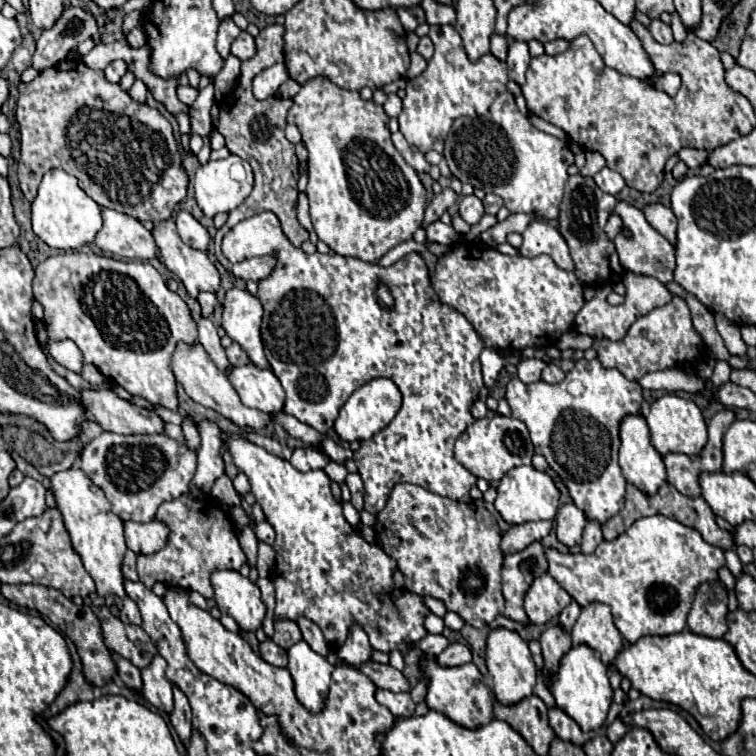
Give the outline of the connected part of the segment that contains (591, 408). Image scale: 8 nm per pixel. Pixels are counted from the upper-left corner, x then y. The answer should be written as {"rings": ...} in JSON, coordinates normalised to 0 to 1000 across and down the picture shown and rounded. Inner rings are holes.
{"rings":[[[788,474],[765,476],[759,487],[749,495],[741,508],[725,508],[712,503],[706,508],[693,508],[685,500],[677,500],[669,511],[669,529],[675,534],[677,550],[690,556],[701,571],[706,598],[717,601],[728,619],[741,630],[757,664],[775,680],[778,688],[799,693],[804,685],[817,680],[825,672],[828,635],[817,616],[820,595],[820,558],[833,548],[847,548],[849,540],[849,511],[825,500],[817,489],[802,489]]]}

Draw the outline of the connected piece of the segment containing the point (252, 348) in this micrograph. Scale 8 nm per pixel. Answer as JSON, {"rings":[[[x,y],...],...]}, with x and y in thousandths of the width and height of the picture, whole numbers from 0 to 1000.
{"rings":[[[307,381],[299,386],[294,402],[294,434],[299,442],[325,463],[331,479],[339,487],[357,487],[349,458],[344,447],[344,426],[347,426],[347,402],[325,384]]]}

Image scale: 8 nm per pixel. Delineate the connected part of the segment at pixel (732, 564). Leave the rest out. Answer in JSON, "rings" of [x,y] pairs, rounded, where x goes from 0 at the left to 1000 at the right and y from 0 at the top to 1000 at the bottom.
{"rings":[[[968,725],[968,728],[960,730],[960,749],[968,757],[968,762],[976,767],[976,762],[981,759],[981,751],[979,751],[979,741],[974,735],[974,725]]]}

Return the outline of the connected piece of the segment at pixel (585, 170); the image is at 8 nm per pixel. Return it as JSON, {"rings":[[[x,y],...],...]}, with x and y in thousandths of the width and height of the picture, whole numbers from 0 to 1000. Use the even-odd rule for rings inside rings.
{"rings":[[[774,198],[775,217],[767,224],[766,230],[770,233],[786,233],[796,222],[802,220],[802,213],[798,206],[791,201]],[[783,201],[783,202],[780,202]]]}

